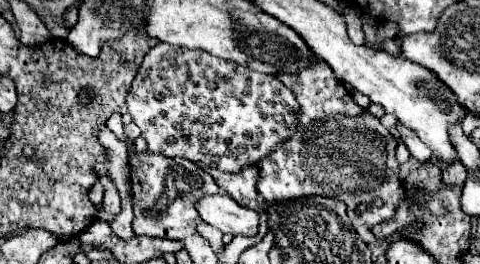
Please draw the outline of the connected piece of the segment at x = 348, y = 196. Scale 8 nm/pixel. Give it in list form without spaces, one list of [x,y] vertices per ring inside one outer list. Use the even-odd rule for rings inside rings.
[[[316,57],[310,67],[296,73],[278,73],[278,79],[292,89],[300,103],[298,127],[290,139],[276,145],[270,155],[256,163],[260,175],[256,183],[258,193],[266,203],[298,199],[304,195],[340,199],[348,205],[354,231],[364,239],[364,243],[380,243],[370,229],[376,223],[390,219],[396,205],[404,199],[398,179],[398,161],[394,155],[398,141],[380,123],[380,119],[354,103],[350,91],[336,81],[326,61]],[[376,197],[382,199],[382,207],[356,213],[360,203],[370,203]]]

